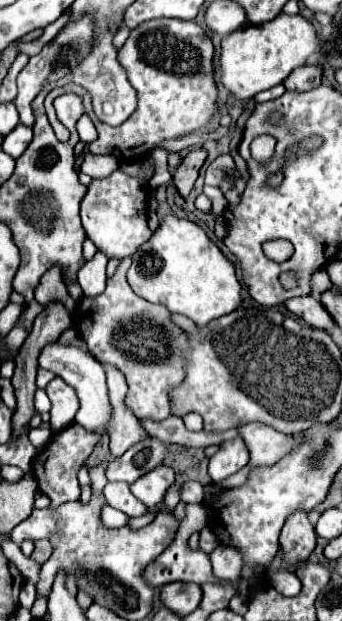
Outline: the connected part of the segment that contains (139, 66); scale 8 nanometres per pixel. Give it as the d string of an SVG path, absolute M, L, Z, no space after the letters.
M148 20L148 22L142 22L142 24L138 26L138 28L134 28L134 30L130 30L130 36L128 36L128 40L126 40L126 44L124 44L124 46L120 48L120 52L118 52L118 62L120 62L120 64L124 66L124 70L126 70L126 74L128 74L128 82L130 82L130 84L134 86L134 90L138 92L138 106L136 106L136 110L134 110L134 114L132 114L132 116L130 116L130 118L128 118L128 120L126 120L124 124L120 124L120 126L116 126L116 128L112 128L112 126L108 126L108 124L102 124L102 122L100 122L100 120L96 118L96 114L92 112L92 104L90 104L90 96L88 96L88 92L86 92L86 90L82 90L80 86L62 86L62 87L56 87L53 90L51 90L47 94L44 101L45 111L46 111L46 102L48 102L48 98L50 98L50 96L56 96L57 98L58 96L66 92L74 92L74 94L78 94L78 96L82 98L82 104L84 104L84 110L86 110L86 114L90 116L90 120L94 122L94 126L96 126L96 130L98 130L98 140L90 144L90 152L92 152L92 154L114 154L114 156L116 156L116 158L118 158L120 162L142 162L142 160L144 160L144 156L146 156L146 154L148 154L148 152L150 152L152 148L156 148L156 146L158 146L158 144L160 144L162 140L168 140L168 138L180 138L180 136L184 136L184 134L190 134L190 132L200 132L200 130L202 130L202 128L206 128L206 124L210 122L210 118L212 118L212 114L214 114L214 110L216 110L216 96L218 96L218 92L216 92L216 84L214 84L214 76L212 76L212 56L214 56L214 46L212 46L212 42L210 42L210 38L208 38L208 36L204 34L204 30L202 30L202 28L200 28L200 26L196 24L196 22L192 22L192 20L190 20L190 22L188 22L188 20Z

